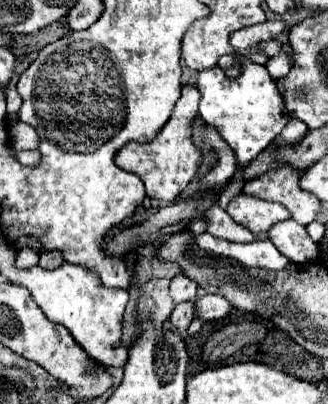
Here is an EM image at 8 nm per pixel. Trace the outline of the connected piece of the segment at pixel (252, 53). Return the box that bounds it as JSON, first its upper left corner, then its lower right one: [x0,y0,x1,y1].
[229,20,285,64]

